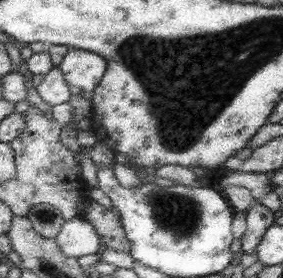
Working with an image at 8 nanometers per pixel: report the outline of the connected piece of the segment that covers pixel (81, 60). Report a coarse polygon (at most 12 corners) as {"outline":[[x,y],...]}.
{"outline":[[69,48],[57,68],[67,85],[90,95],[106,64]]}

